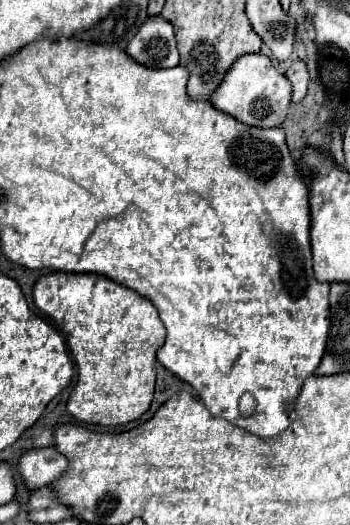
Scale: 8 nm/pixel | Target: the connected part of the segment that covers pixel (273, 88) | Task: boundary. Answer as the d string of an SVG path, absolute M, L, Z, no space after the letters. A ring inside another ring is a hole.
M243 55L239 57L225 75L225 81L209 99L215 109L237 117L237 121L253 127L279 127L287 115L291 103L291 83L283 73L275 69L265 55Z

